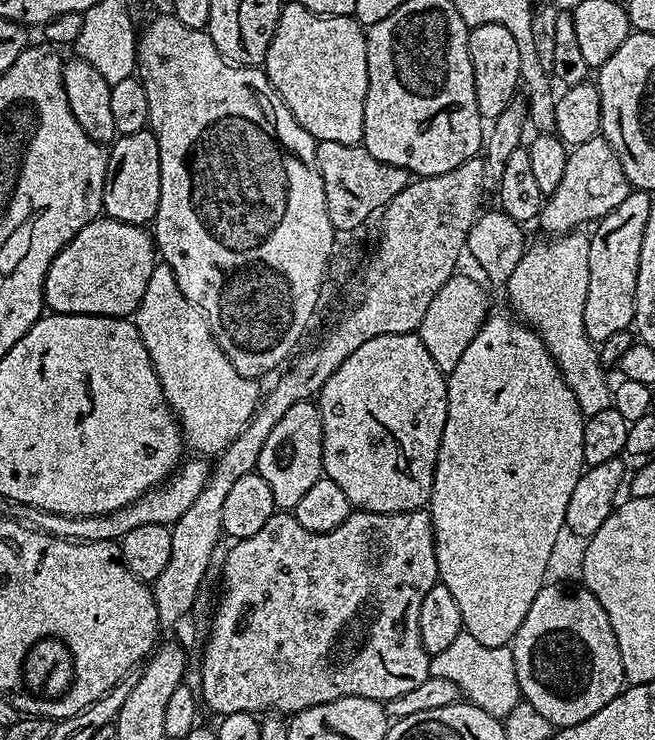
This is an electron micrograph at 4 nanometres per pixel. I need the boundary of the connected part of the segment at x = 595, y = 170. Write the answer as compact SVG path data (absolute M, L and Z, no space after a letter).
M595 136L590 138L590 142L577 144L569 151L562 182L558 182L558 190L545 199L538 225L542 231L548 232L544 234L563 234L591 225L610 214L610 210L617 208L621 202L626 202L629 191L630 185L618 154L605 142L603 136Z

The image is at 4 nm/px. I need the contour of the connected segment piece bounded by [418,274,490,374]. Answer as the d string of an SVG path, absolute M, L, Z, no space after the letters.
M463 274L451 276L446 286L434 294L434 302L430 302L426 309L418 335L426 350L430 350L430 358L434 358L434 366L438 366L438 370L446 374L454 370L458 358L462 358L462 350L470 346L474 334L478 334L489 312L488 296L480 289L479 282Z

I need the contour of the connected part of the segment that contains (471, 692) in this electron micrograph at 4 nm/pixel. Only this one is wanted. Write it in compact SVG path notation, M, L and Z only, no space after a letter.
M463 630L446 649L429 659L428 672L432 677L447 678L454 682L471 703L499 720L508 716L521 699L511 647L483 646L473 635Z

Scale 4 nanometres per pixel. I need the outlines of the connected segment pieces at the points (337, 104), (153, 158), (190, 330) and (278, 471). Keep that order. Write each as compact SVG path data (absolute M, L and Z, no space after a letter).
M299 2L285 3L262 71L290 114L317 142L363 141L368 63L366 32L359 20L351 15L319 16Z
M151 130L117 135L107 149L108 173L104 183L104 211L105 217L148 226L155 221L160 197L160 155L158 142Z
M157 263L154 274L150 274L146 294L142 294L142 302L134 313L134 323L142 334L142 342L164 391L164 400L172 408L187 447L191 451L193 448L196 454L223 452L256 413L262 395L259 383L238 374L230 366L230 358L218 346L206 318L178 290L178 282L168 264Z
M312 400L294 402L278 426L270 430L270 438L266 438L262 454L258 454L256 471L266 478L270 494L274 494L274 502L280 510L295 510L310 486L322 479L322 418L319 407Z

